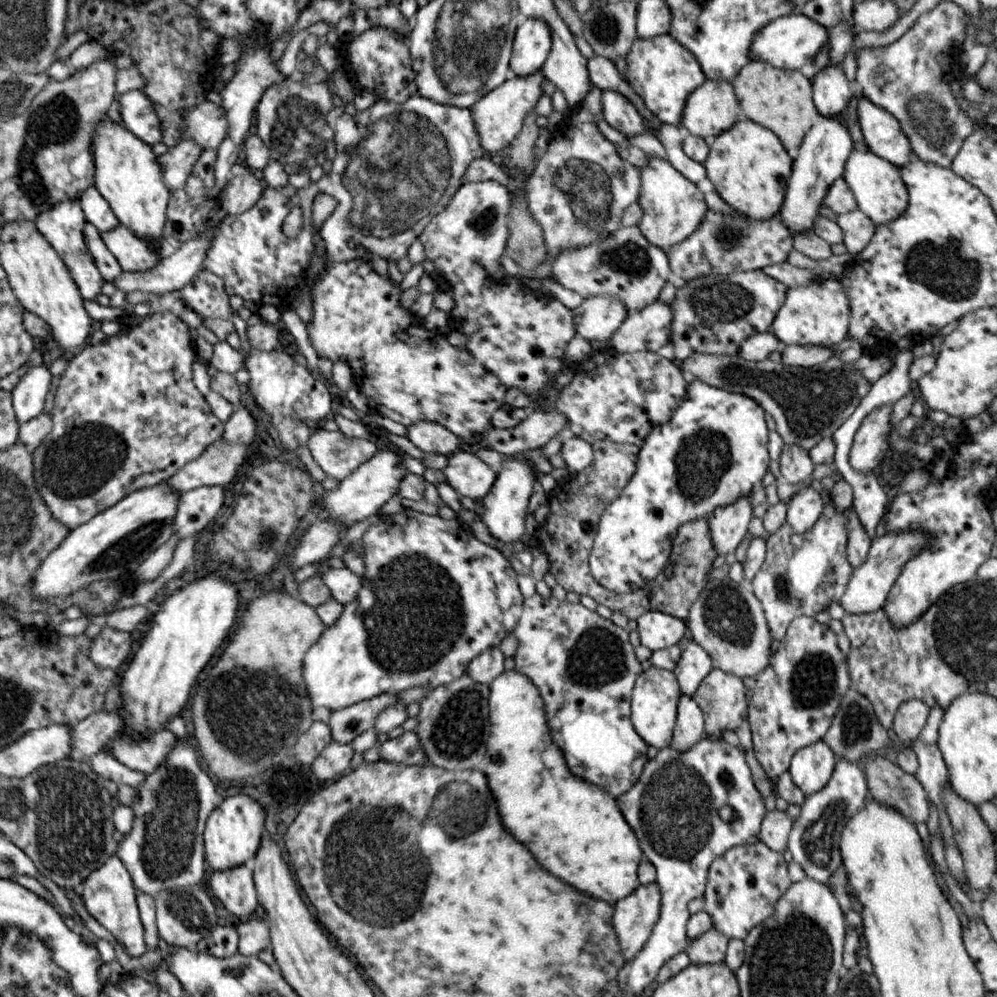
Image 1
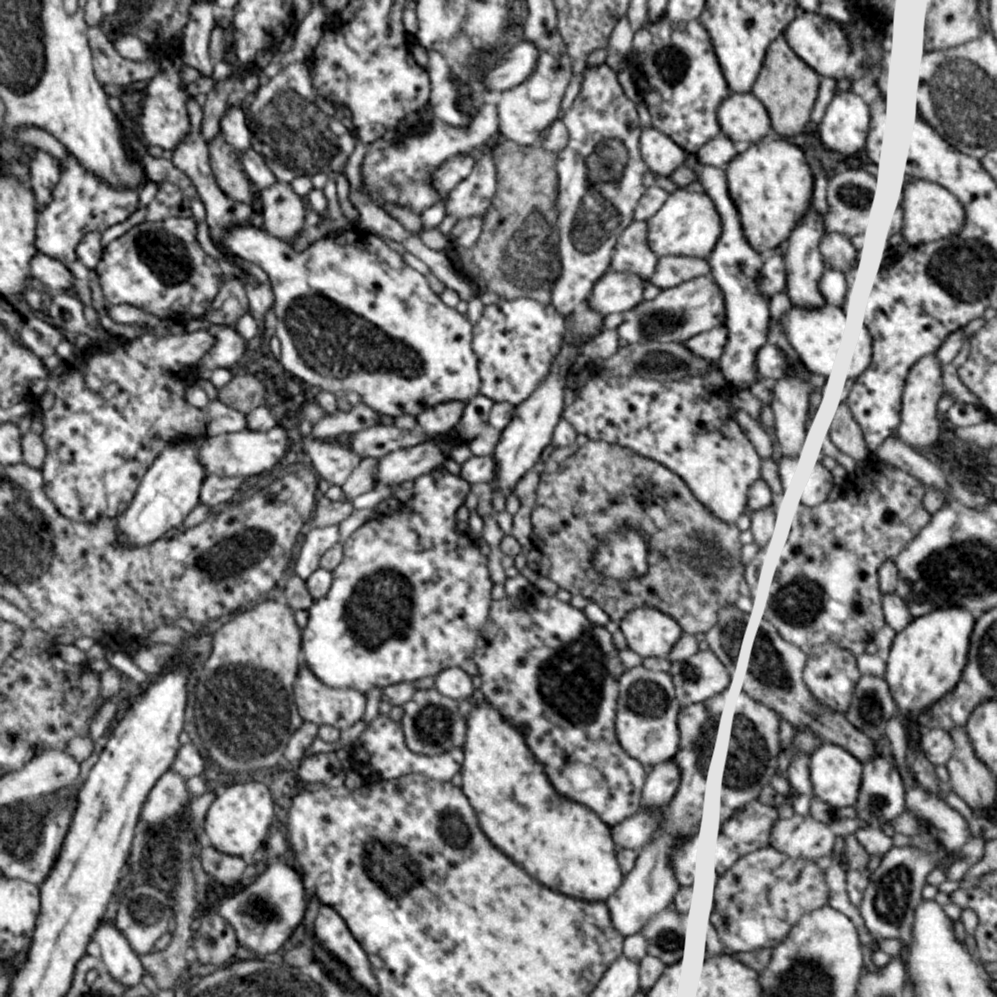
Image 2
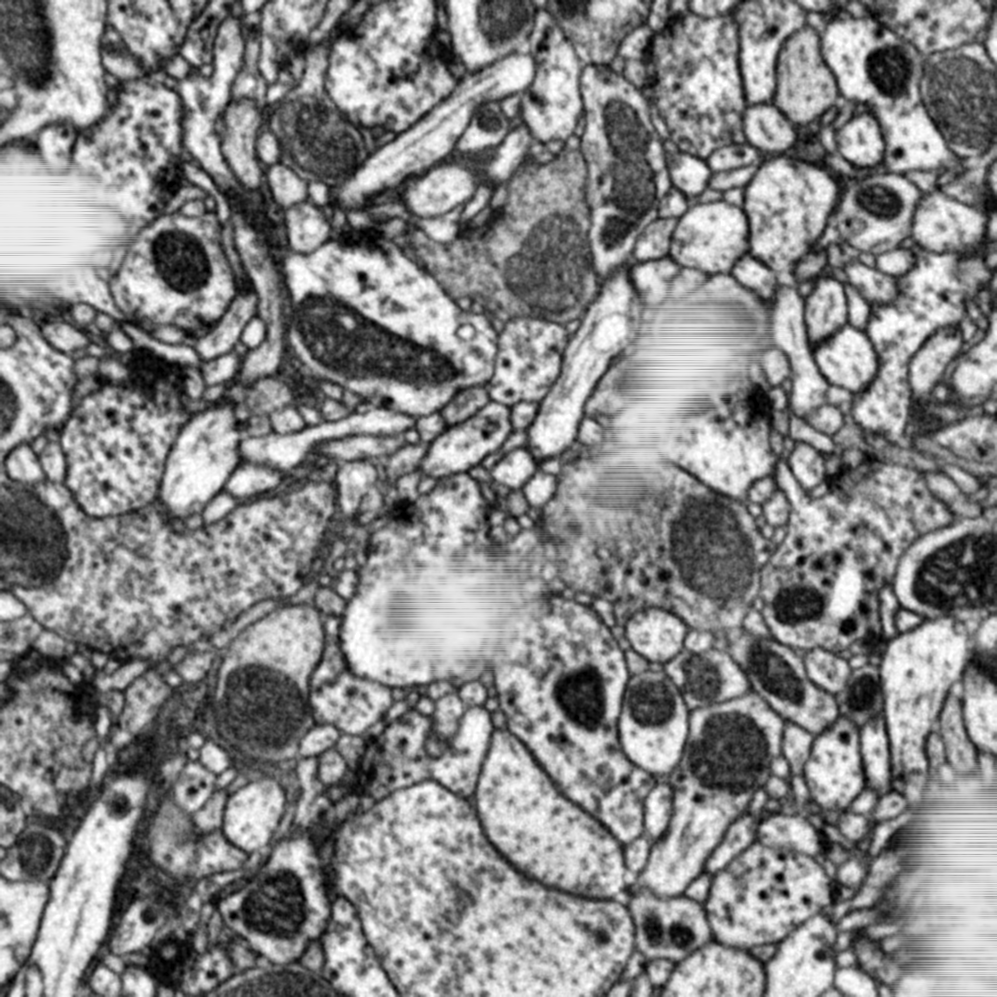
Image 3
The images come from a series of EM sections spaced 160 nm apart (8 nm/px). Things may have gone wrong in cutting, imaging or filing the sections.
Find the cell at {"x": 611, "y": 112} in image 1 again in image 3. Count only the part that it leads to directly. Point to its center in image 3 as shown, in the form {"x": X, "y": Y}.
{"x": 692, "y": 176}

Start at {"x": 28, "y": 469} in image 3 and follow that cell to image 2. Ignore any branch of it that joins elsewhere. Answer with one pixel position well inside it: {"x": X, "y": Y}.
{"x": 6, "y": 449}

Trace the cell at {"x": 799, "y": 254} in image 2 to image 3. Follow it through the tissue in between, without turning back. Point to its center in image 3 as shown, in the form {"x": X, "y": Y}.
{"x": 825, "y": 314}

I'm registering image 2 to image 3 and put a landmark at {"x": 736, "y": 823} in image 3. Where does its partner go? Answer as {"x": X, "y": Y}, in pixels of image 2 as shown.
{"x": 744, "y": 825}

